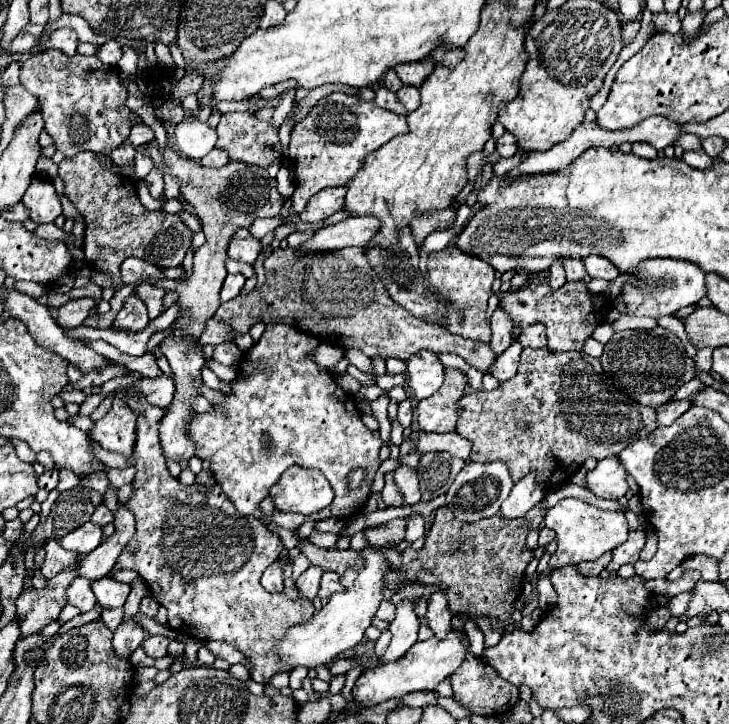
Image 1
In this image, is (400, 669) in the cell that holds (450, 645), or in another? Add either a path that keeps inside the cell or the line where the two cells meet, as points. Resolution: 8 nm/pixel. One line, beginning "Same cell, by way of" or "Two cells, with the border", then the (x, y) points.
Same cell, by way of (425, 664)

